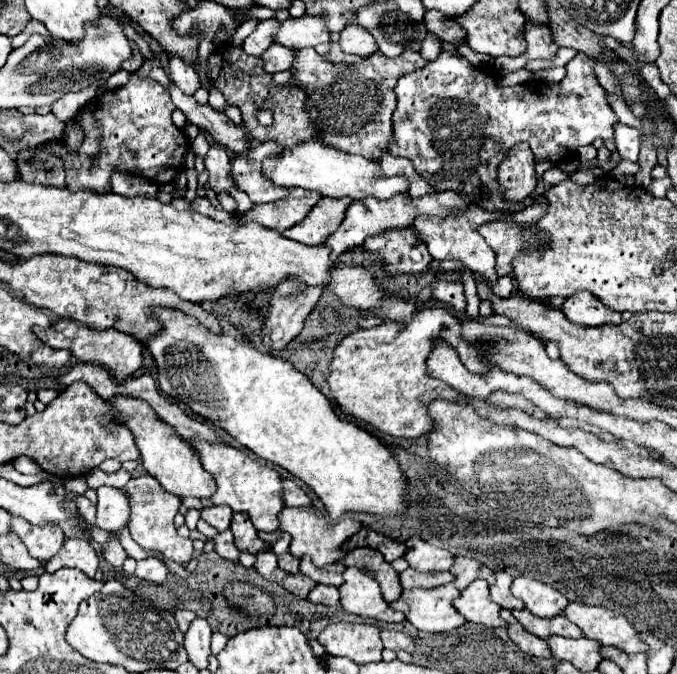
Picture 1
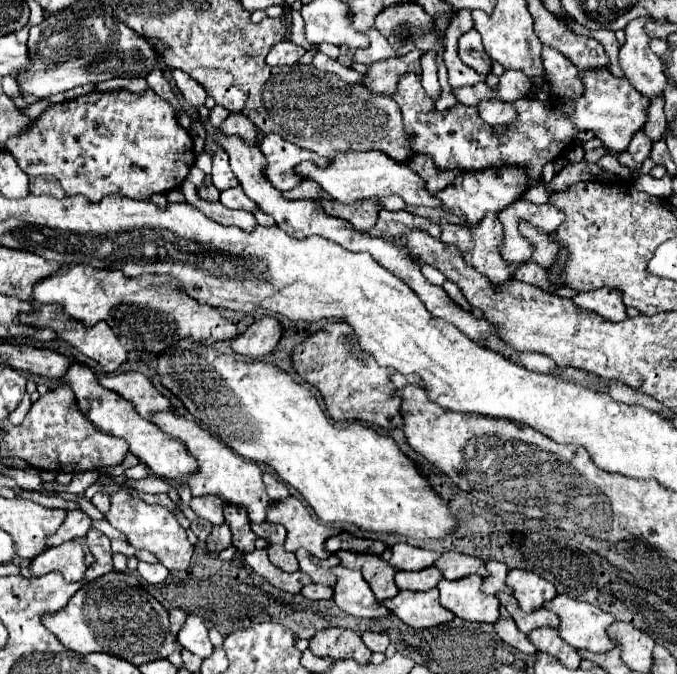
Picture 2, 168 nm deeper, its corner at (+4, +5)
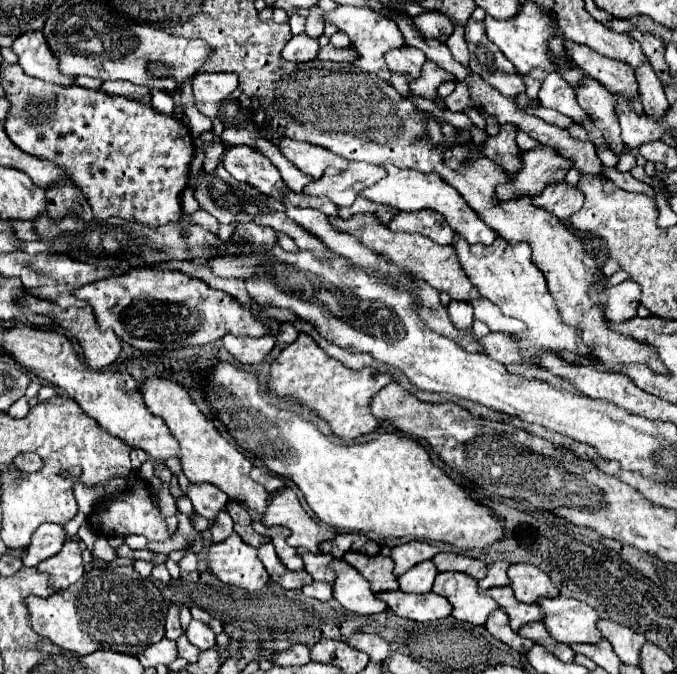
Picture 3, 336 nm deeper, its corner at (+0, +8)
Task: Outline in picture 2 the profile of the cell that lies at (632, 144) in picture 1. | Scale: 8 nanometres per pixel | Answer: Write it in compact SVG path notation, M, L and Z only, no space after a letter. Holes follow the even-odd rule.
M638 130L638 132L632 136L632 140L630 140L628 152L632 154L632 158L634 158L638 164L642 164L642 162L648 158L650 148L652 148L652 142L648 140L648 136L646 136L642 130Z

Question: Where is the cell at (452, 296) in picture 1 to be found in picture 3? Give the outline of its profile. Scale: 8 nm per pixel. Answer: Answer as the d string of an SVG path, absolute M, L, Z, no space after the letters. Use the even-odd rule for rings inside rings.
M450 301L448 305L448 317L456 329L472 329L474 315L472 315L472 305L470 303L456 303Z

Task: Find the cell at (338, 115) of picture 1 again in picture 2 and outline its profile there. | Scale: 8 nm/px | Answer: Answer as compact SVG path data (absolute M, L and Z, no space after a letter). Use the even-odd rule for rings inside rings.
M412 50L406 56L372 62L368 66L368 72L364 74L364 80L360 80L358 84L376 96L394 96L400 74L406 72L420 74L420 56L422 56L420 50Z

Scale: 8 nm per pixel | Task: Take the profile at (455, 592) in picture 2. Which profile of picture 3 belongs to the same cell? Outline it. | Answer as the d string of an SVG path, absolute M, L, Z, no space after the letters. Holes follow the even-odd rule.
M438 573L432 591L450 601L452 617L472 625L484 625L488 613L496 609L496 601L482 595L478 583L464 573Z

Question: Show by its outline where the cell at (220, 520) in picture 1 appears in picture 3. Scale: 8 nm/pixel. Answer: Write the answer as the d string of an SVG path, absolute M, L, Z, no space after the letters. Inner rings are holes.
M190 483L186 489L186 497L192 501L194 511L208 521L214 521L228 503L228 497L218 487L208 483Z

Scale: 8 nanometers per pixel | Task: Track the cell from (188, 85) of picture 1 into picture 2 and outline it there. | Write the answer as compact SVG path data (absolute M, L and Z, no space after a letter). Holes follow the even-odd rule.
M172 70L172 76L176 80L176 86L178 90L182 92L184 100L190 104L190 106L202 106L208 92L204 90L204 86L200 86L196 80L188 78L188 74L184 74L182 70Z

